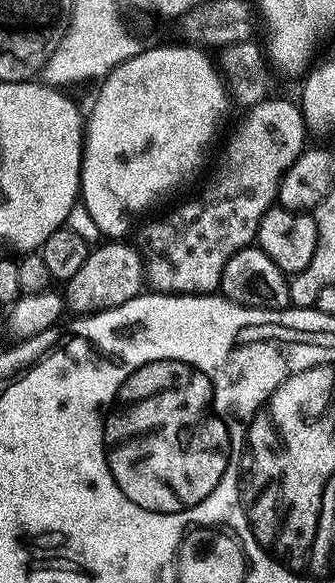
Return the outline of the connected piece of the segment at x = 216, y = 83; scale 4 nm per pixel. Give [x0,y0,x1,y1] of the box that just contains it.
[79,44,233,240]

